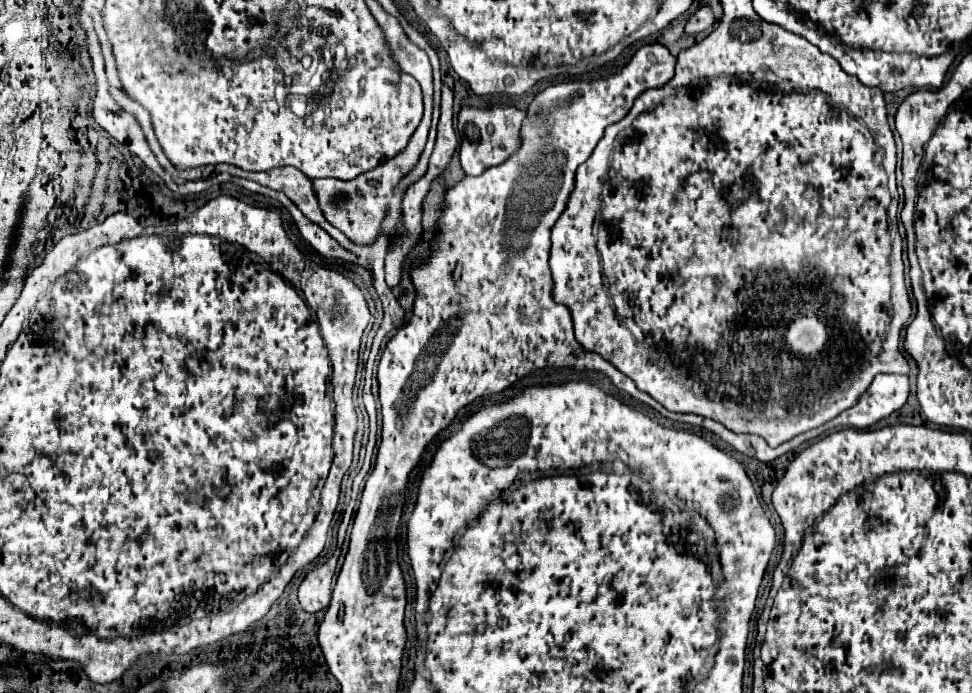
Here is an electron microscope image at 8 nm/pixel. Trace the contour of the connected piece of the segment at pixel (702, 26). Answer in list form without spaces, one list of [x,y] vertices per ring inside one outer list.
[[[703,5],[695,15],[689,17],[689,21],[687,21],[687,25],[685,25],[685,33],[693,35],[693,33],[707,31],[713,23],[715,23],[715,17],[713,17],[711,7],[709,7],[709,5]]]

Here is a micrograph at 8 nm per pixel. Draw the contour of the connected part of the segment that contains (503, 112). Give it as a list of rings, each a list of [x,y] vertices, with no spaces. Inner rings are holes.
[[[463,107],[459,113],[457,137],[459,137],[459,159],[461,167],[467,175],[481,175],[485,169],[501,165],[509,159],[509,155],[517,153],[521,147],[521,125],[525,119],[525,111],[515,107],[493,107],[493,109],[473,109]],[[489,125],[493,133],[489,135]]]

